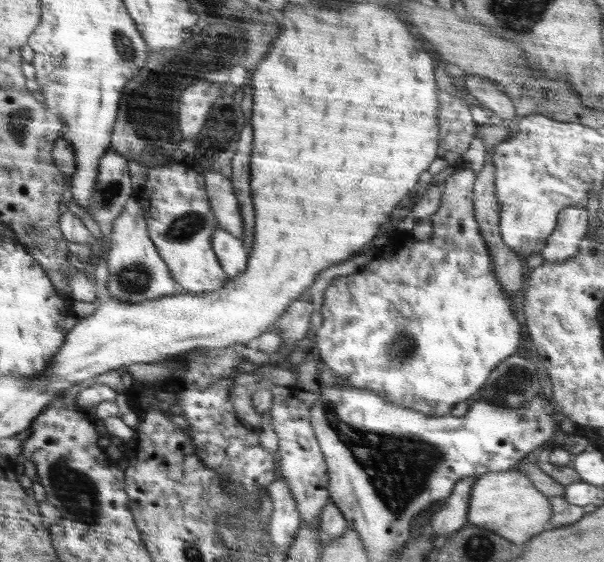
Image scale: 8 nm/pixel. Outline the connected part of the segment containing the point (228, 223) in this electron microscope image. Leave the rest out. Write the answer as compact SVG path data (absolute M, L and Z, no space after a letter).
M219 171L201 172L205 178L205 190L209 196L211 211L215 214L218 225L243 242L243 216L233 184Z

